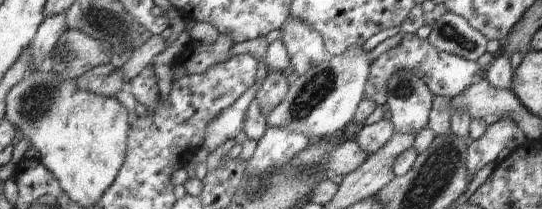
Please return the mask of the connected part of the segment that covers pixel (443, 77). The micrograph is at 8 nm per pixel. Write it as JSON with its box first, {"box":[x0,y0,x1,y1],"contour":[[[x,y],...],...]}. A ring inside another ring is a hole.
{"box":[363,35,483,107],"contour":[[[405,35],[393,49],[381,53],[371,63],[369,77],[365,81],[363,99],[371,99],[371,101],[377,103],[377,107],[381,107],[385,103],[385,99],[387,99],[387,81],[397,71],[411,71],[411,73],[415,73],[427,85],[427,89],[431,91],[433,97],[449,97],[449,99],[455,99],[467,87],[471,87],[477,79],[483,77],[483,69],[479,69],[475,61],[467,61],[467,59],[463,59],[459,55],[437,51],[427,39],[419,39],[417,35]]]}

